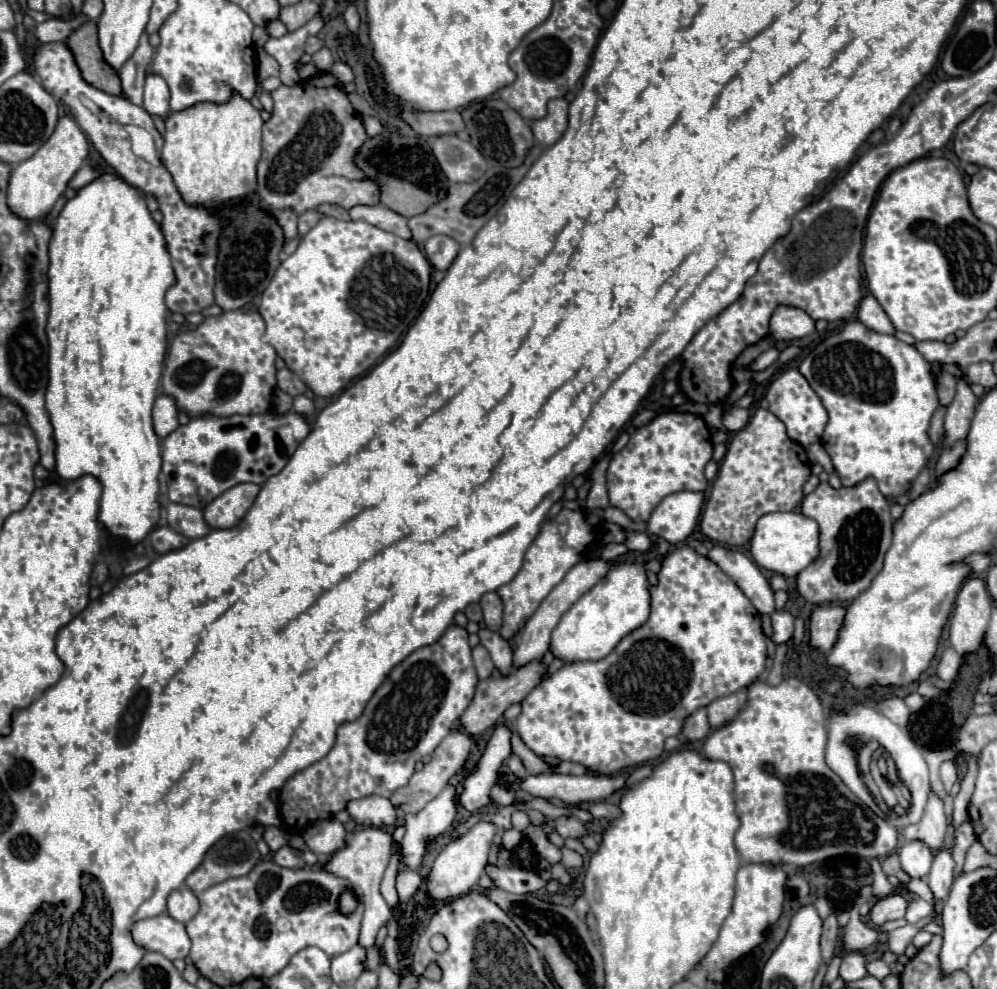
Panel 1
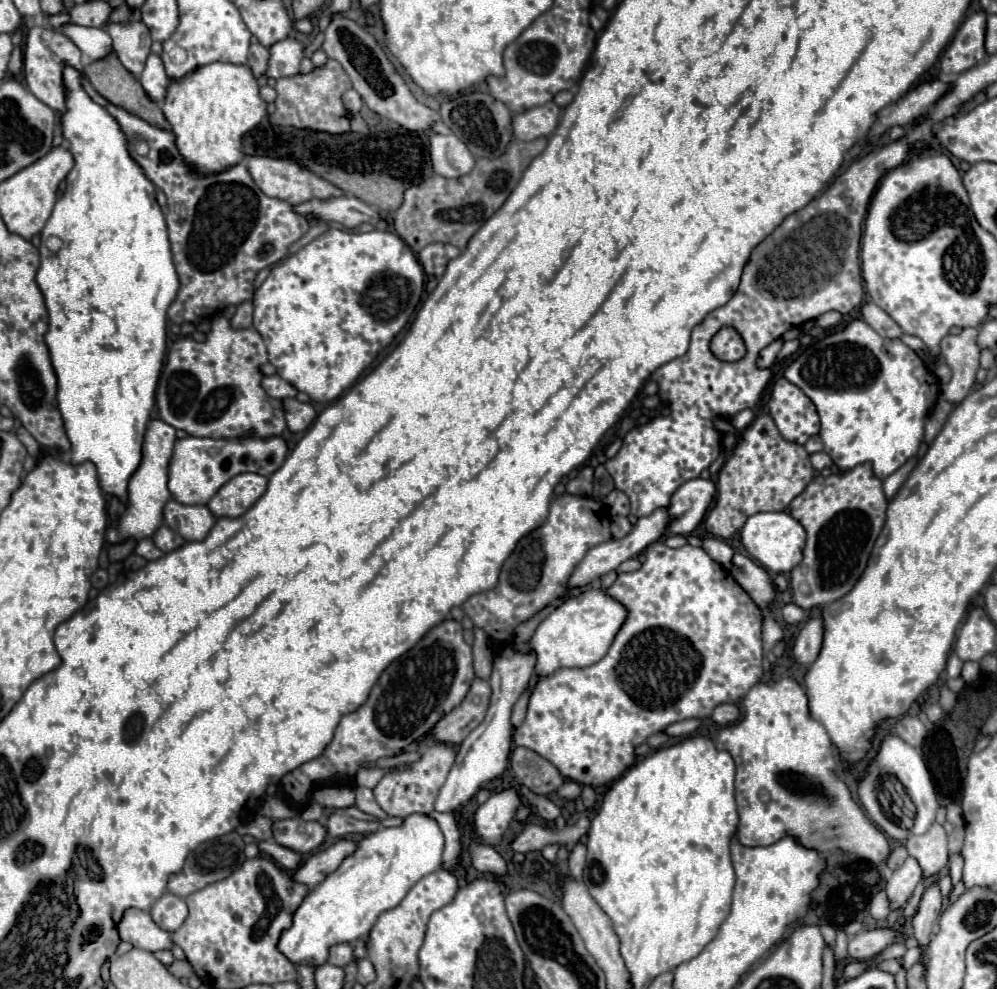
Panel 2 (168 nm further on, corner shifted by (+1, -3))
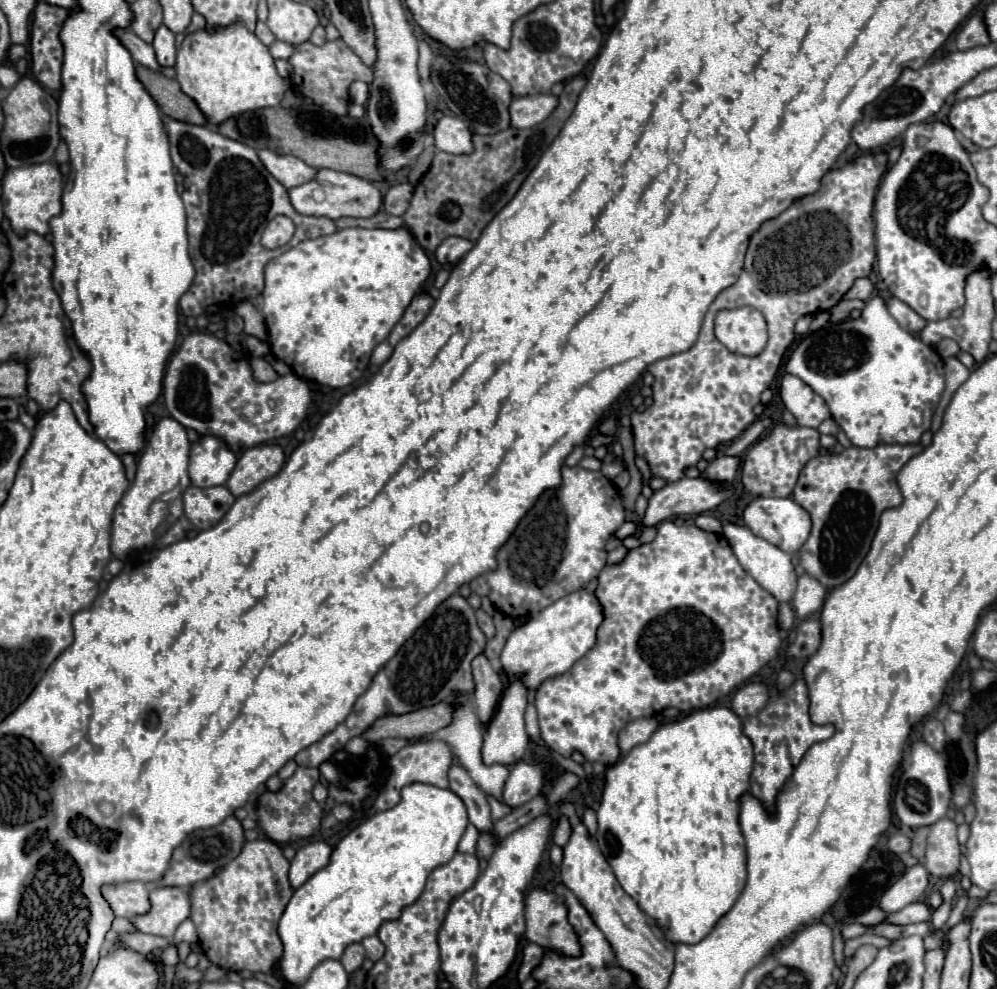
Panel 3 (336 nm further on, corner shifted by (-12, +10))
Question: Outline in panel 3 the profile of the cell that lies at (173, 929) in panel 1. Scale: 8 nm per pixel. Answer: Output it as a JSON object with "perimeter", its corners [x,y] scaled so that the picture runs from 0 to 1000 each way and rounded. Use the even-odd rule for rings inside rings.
{"perimeter":[[[125,892],[117,896],[105,896],[103,906],[111,914],[115,926],[135,928],[151,920],[149,900],[141,892]]]}

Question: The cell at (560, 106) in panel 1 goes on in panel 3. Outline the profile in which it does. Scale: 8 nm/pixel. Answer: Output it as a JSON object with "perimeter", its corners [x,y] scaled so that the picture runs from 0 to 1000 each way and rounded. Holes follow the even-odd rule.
{"perimeter":[[[539,95],[539,97],[525,97],[515,99],[511,107],[513,113],[513,127],[515,129],[533,129],[543,125],[551,119],[551,115],[559,109],[561,99],[557,95]]]}

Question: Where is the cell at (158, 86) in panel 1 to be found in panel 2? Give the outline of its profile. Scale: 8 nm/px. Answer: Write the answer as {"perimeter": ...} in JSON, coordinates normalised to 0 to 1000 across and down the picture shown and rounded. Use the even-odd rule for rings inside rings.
{"perimeter":[[[154,54],[148,56],[146,68],[140,74],[138,82],[142,84],[142,88],[144,88],[144,92],[148,94],[150,100],[154,100],[154,102],[162,102],[164,100],[164,94],[169,90],[169,76],[164,72],[160,56],[154,56]]]}

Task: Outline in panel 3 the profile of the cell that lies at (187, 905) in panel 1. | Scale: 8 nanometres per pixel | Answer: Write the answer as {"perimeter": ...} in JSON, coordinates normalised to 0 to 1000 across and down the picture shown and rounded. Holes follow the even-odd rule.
{"perimeter":[[[157,896],[149,904],[151,920],[145,926],[135,928],[139,942],[174,948],[176,938],[190,928],[192,908],[188,900],[176,896]]]}

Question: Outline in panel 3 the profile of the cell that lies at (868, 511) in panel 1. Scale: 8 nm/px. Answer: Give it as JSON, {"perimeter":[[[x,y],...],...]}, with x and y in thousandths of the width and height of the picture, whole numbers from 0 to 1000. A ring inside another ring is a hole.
{"perimeter":[[[882,449],[880,453],[854,451],[844,459],[834,459],[834,461],[823,459],[811,465],[811,469],[807,469],[807,473],[803,475],[801,487],[795,495],[795,506],[803,510],[815,526],[813,542],[801,556],[801,568],[813,584],[821,586],[827,595],[840,595],[860,578],[860,574],[864,572],[866,564],[874,554],[876,542],[882,534],[884,520],[904,510],[904,497],[898,489],[898,479],[908,471],[908,467],[912,467],[924,455],[926,451],[902,451],[902,449]]]}

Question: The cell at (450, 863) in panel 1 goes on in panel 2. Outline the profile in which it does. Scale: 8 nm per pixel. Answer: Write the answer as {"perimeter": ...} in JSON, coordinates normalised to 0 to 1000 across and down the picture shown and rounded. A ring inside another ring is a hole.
{"perimeter":[[[510,796],[502,802],[491,804],[491,808],[479,816],[475,824],[475,836],[479,850],[495,854],[502,850],[504,842],[510,838],[518,818],[522,816],[522,802],[518,796]]]}

